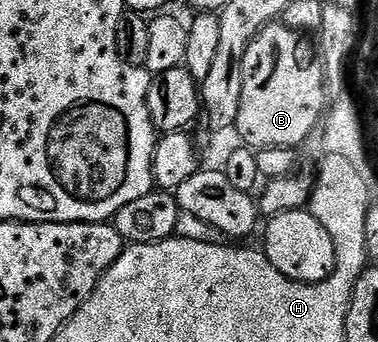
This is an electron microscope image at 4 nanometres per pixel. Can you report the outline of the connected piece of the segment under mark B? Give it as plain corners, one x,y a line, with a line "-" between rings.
274,22
262,28
245,49
241,61
243,90
235,125
244,147
296,149
322,123
327,108
325,69
314,45
312,48
305,40
302,33

